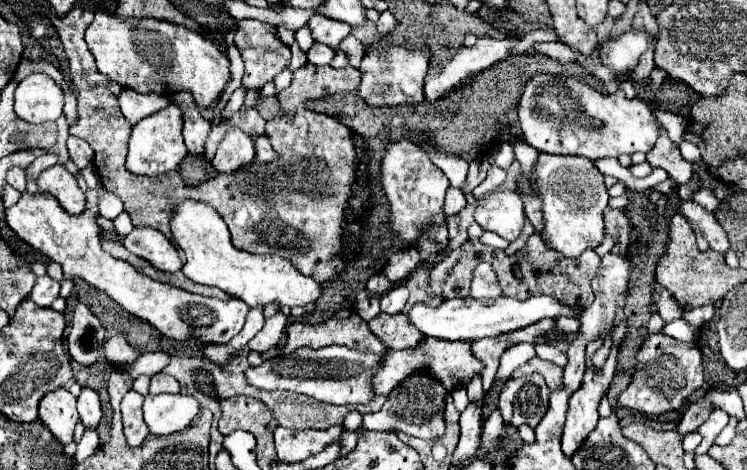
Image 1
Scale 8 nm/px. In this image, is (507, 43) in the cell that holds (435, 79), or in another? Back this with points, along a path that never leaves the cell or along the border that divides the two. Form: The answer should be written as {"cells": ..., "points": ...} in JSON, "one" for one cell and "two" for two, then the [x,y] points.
{"cells":"one","points":[[436,79]]}

